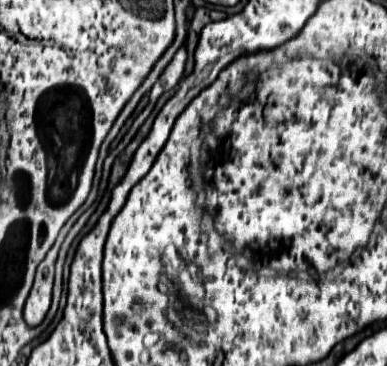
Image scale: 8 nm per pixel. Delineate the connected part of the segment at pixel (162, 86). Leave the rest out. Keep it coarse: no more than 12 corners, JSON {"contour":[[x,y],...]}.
{"contour":[[179,47],[157,83],[151,87],[149,105],[161,93],[175,89],[183,77],[185,47]]}

